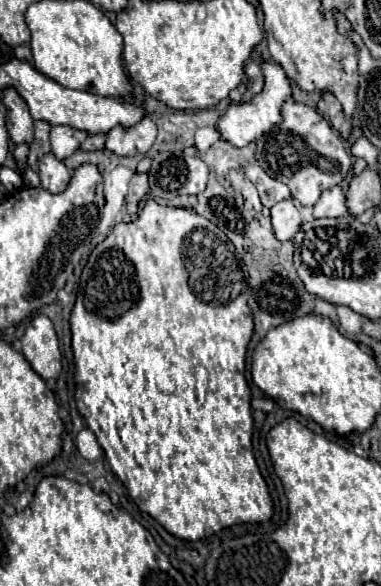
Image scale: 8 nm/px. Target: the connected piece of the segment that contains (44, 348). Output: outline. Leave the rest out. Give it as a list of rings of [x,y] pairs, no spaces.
[[[39,314],[29,322],[21,346],[25,358],[43,380],[57,380],[61,374],[61,350],[53,322],[47,316]]]

